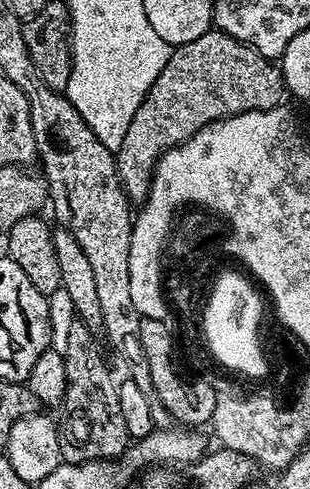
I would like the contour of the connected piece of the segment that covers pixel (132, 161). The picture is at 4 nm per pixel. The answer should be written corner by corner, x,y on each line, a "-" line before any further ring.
217,27
200,35
200,39
192,39
192,43
177,46
168,63
164,63
164,71
156,75
156,83
144,95
140,107
136,107
124,143
116,151
122,189
131,202
145,201
158,158
168,150
183,145
196,131
214,121
248,111
274,109
283,104
287,93
281,68
271,58
232,39
232,35

